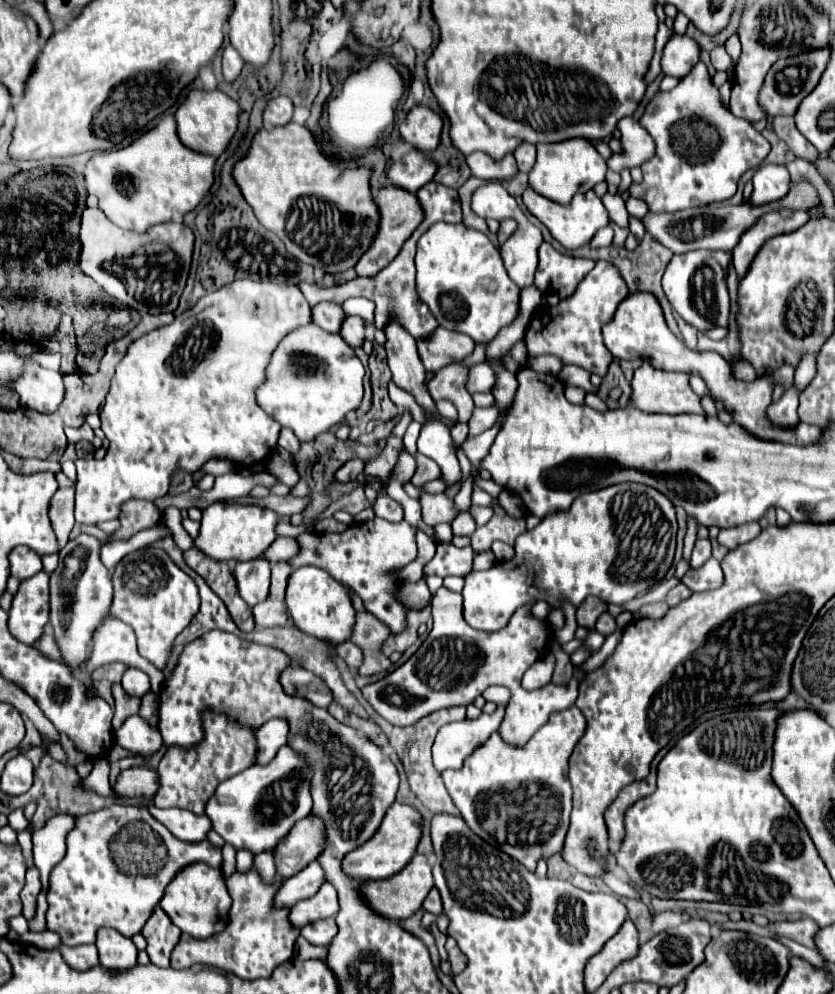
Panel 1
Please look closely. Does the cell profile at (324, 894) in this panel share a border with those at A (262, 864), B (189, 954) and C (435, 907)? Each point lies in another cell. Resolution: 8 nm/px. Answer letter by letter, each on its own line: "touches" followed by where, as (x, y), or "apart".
A: apart
B: touches (289, 921)
C: apart

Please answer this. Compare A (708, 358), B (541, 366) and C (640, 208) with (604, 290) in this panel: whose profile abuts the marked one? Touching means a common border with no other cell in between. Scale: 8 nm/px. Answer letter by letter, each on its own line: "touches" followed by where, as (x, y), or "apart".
A: touches (606, 324)
B: touches (551, 354)
C: apart

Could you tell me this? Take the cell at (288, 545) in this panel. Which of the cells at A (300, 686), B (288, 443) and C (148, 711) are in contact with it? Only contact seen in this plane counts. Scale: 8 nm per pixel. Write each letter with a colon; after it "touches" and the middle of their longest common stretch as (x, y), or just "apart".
A: apart
B: apart
C: apart

